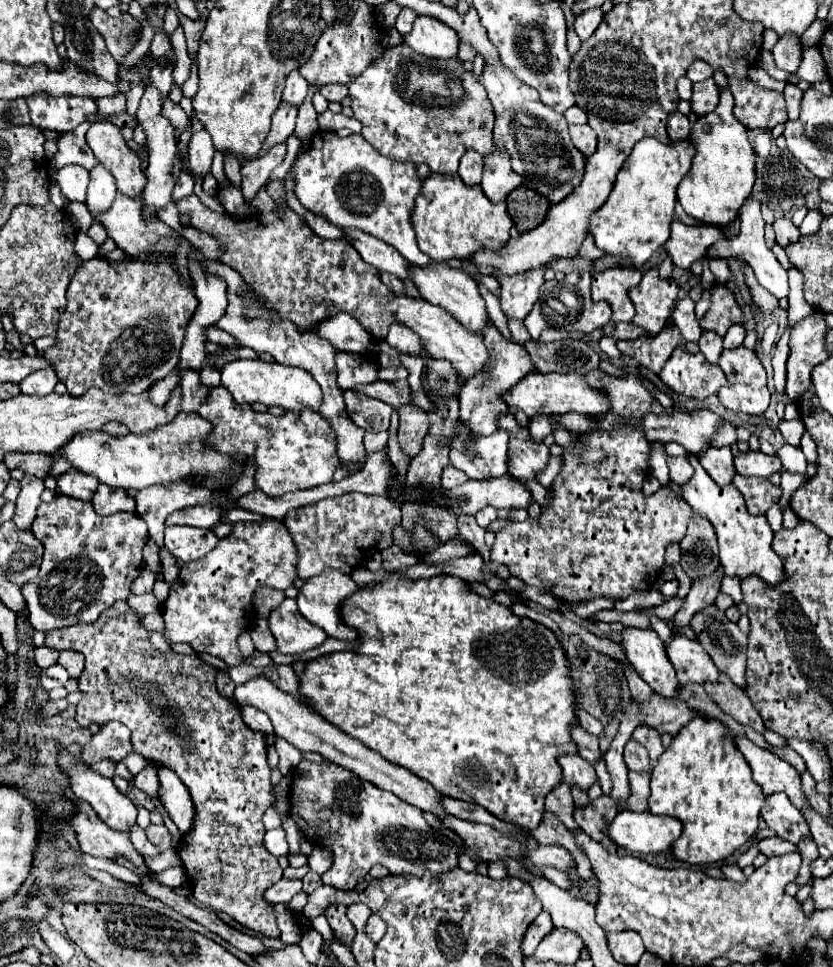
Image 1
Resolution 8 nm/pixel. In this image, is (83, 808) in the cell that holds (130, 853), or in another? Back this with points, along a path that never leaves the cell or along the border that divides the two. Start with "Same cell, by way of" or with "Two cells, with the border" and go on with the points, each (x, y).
Same cell, by way of (123, 847), (92, 816)

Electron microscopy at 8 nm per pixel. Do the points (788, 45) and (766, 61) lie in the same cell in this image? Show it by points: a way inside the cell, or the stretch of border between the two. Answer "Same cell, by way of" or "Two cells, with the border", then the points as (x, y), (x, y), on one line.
Two cells, with the border (771, 51), (772, 57), (774, 57), (774, 63), (776, 63), (776, 67), (778, 67), (778, 69), (783, 69), (784, 71), (793, 74)

